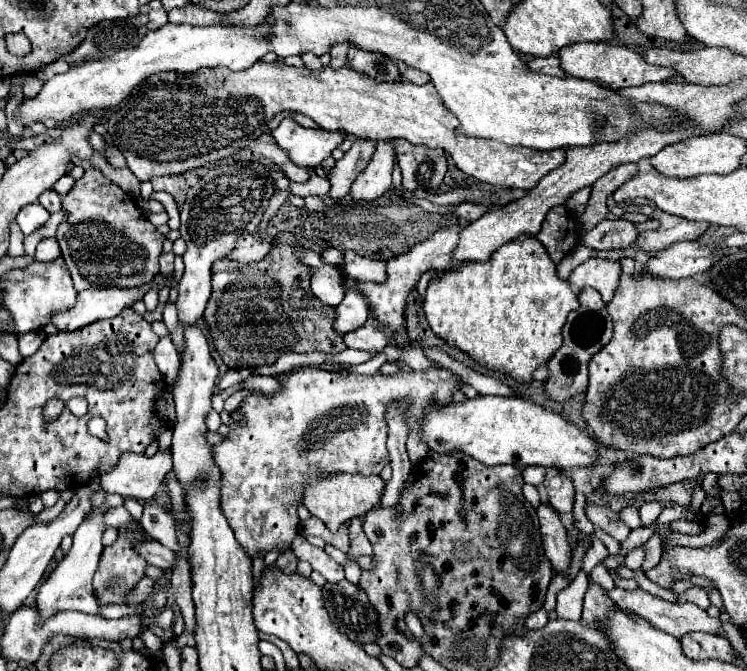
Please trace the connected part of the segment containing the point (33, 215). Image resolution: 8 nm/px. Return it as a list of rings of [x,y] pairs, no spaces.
[[[35,202],[35,204],[25,206],[25,208],[17,214],[17,224],[21,226],[23,234],[27,236],[27,234],[35,232],[39,226],[43,226],[43,224],[47,222],[47,218],[49,218],[49,212]]]

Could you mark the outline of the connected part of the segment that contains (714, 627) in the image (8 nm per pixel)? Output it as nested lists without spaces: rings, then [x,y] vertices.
[[[613,588],[611,592],[607,592],[609,598],[621,606],[621,610],[629,610],[629,614],[637,614],[641,618],[645,618],[653,628],[657,630],[663,630],[671,636],[675,636],[677,640],[681,640],[687,632],[709,632],[709,634],[717,634],[721,630],[721,620],[719,618],[711,618],[705,610],[701,610],[699,606],[695,604],[689,604],[689,602],[683,602],[683,604],[671,604],[671,602],[665,602],[641,588],[637,590],[623,590],[623,588]]]

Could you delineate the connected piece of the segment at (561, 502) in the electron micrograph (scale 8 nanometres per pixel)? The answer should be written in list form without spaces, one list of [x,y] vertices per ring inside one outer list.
[[[557,468],[547,470],[545,474],[545,482],[543,482],[547,496],[549,496],[549,504],[555,512],[565,514],[573,510],[573,502],[575,502],[575,488],[571,478],[563,476]]]

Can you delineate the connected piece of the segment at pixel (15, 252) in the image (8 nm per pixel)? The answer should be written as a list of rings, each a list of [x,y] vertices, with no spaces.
[[[15,222],[11,224],[11,244],[9,244],[7,254],[9,256],[21,256],[23,254],[23,234]]]

